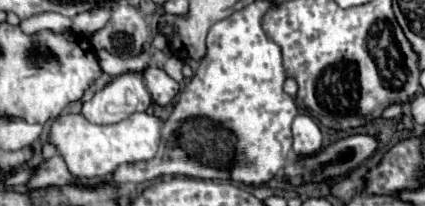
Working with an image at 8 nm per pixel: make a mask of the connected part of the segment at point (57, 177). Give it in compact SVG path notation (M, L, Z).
M54 155L52 159L44 161L40 167L38 167L38 173L34 179L30 179L28 187L30 189L42 189L42 187L60 187L60 185L66 185L66 183L74 183L76 179L70 175L70 171L66 169L64 159L60 155Z

